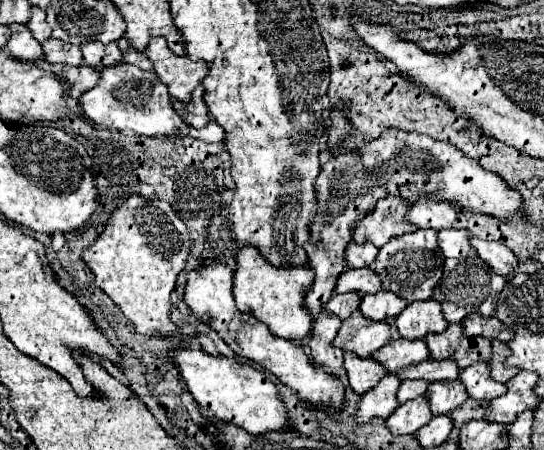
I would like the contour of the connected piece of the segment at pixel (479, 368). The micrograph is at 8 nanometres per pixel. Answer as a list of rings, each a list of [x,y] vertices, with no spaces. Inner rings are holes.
[[[475,362],[473,366],[467,366],[461,372],[459,380],[465,384],[469,396],[477,398],[477,400],[493,400],[493,398],[507,392],[505,384],[491,378],[491,364],[489,362]]]

